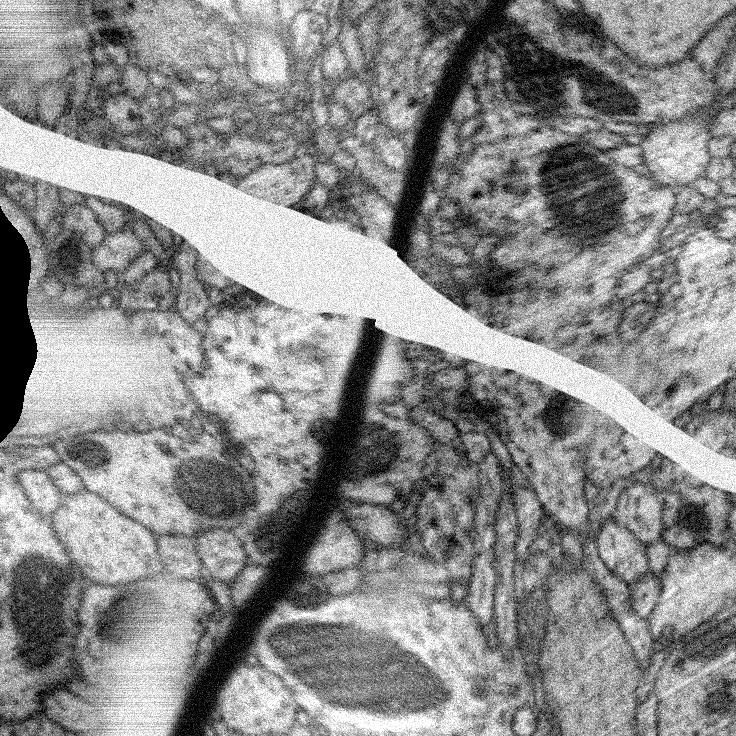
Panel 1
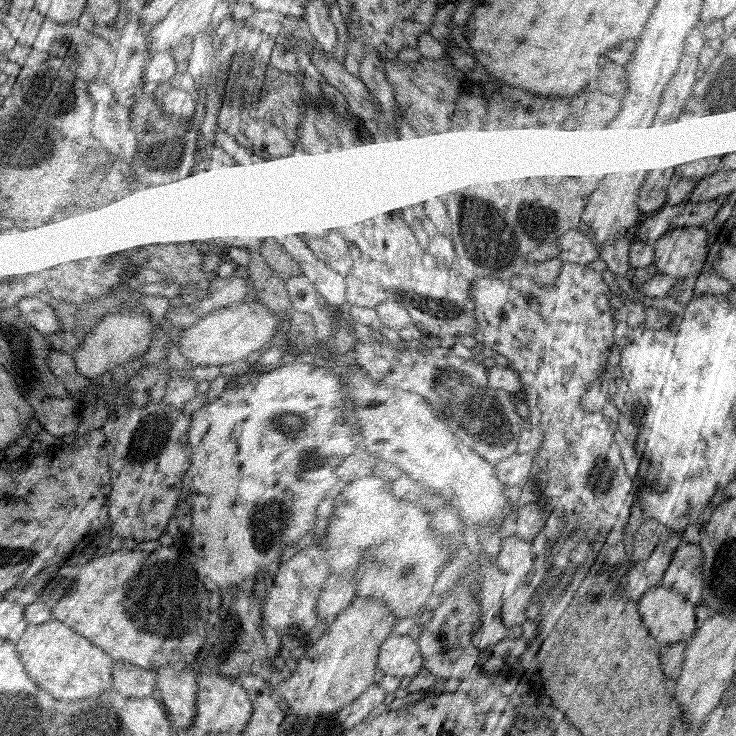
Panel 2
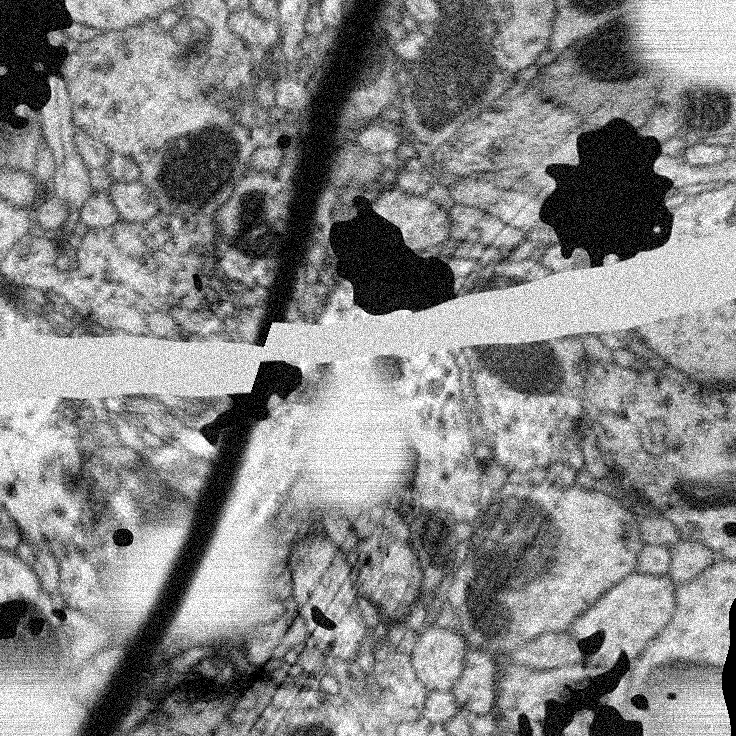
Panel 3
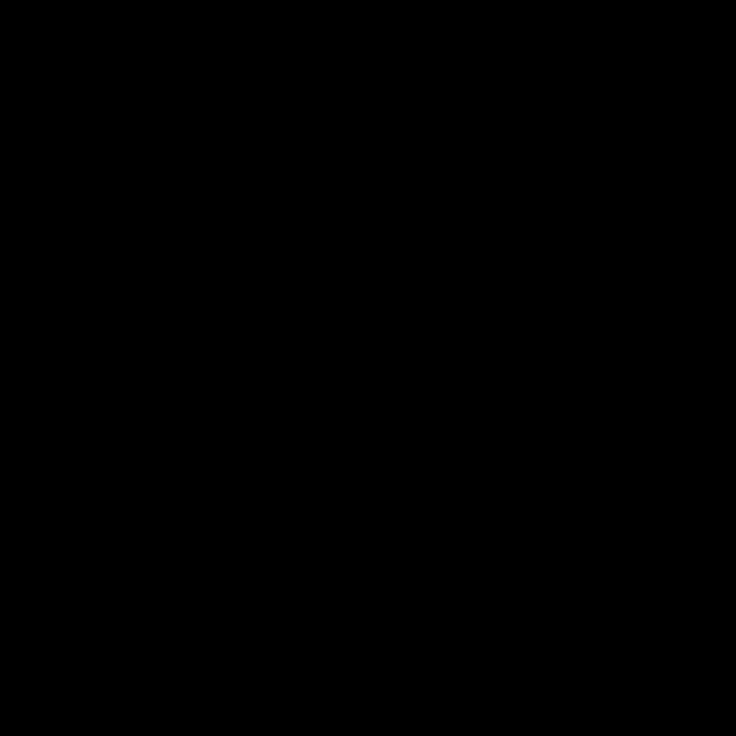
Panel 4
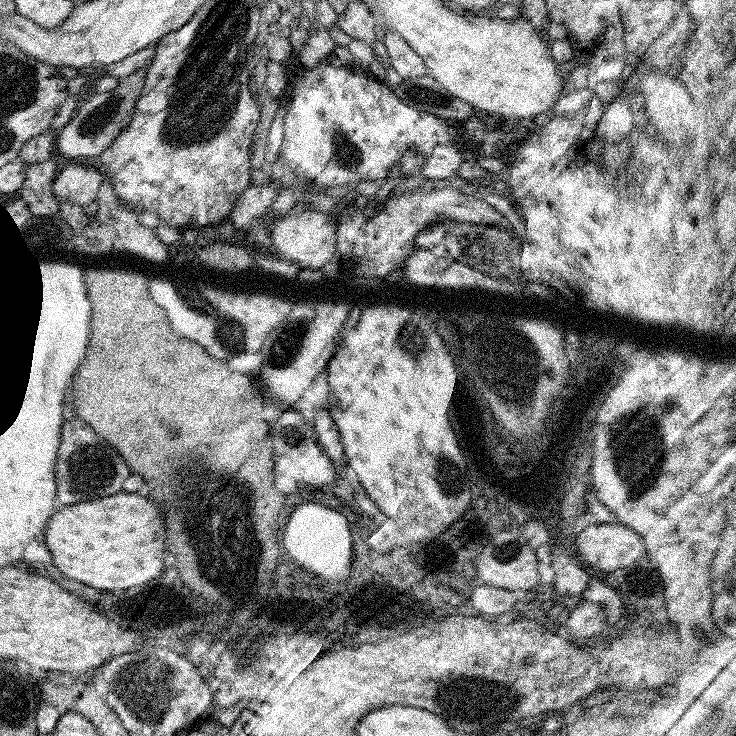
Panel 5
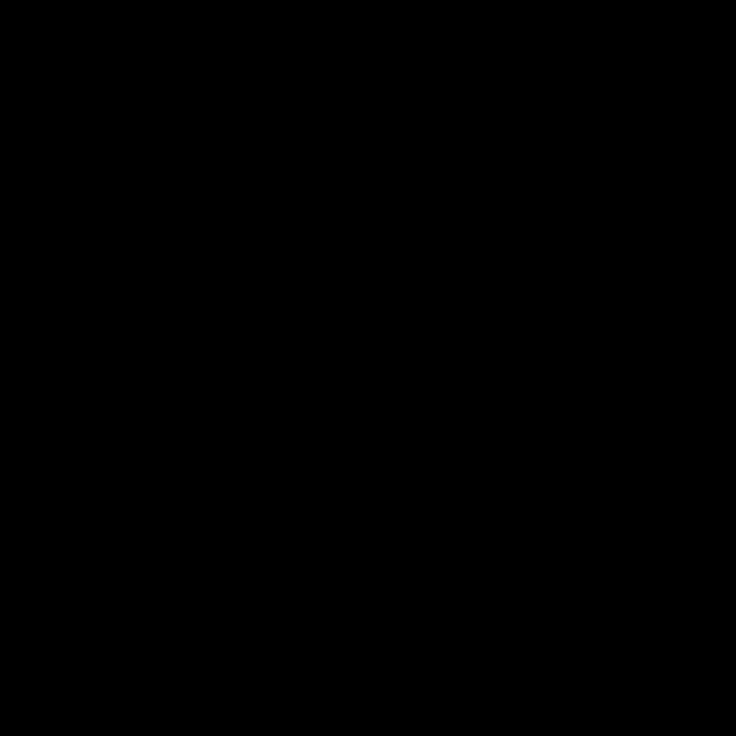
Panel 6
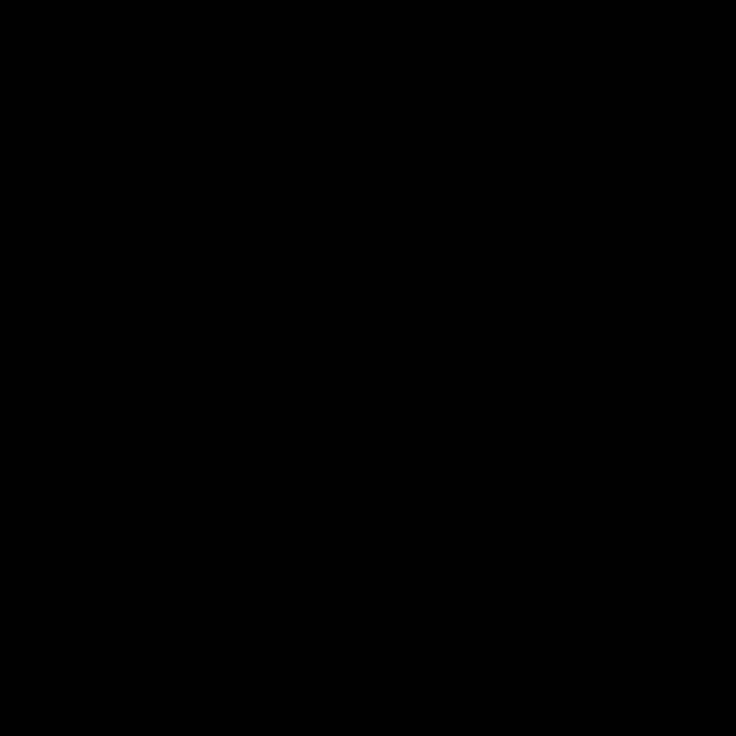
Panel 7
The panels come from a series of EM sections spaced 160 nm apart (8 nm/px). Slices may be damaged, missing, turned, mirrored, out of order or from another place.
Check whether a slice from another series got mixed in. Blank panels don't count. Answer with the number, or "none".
5

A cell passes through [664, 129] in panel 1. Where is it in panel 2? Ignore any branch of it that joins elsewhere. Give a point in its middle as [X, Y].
[612, 211]

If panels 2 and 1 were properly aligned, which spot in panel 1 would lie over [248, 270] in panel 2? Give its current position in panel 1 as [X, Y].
[325, 125]

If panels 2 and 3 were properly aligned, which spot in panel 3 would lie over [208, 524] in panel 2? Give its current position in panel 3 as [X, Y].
[468, 454]

